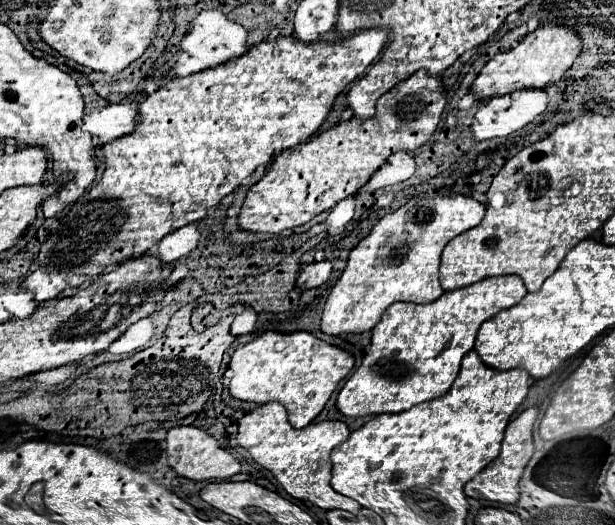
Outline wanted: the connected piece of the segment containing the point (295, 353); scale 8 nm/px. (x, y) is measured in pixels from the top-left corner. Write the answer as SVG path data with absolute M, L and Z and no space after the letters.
M263 332L253 342L239 346L233 352L229 368L235 376L231 378L229 390L233 398L255 404L277 400L287 408L289 422L295 428L305 428L319 416L339 382L347 378L353 366L355 360L349 352L331 346L309 332Z

